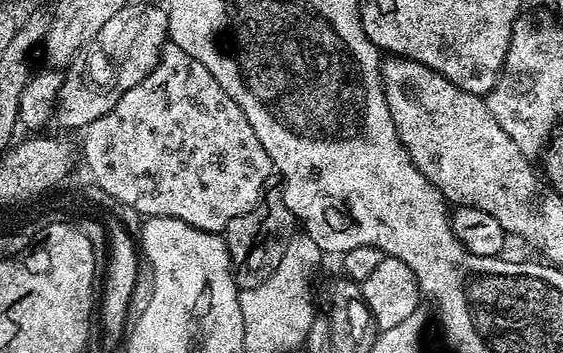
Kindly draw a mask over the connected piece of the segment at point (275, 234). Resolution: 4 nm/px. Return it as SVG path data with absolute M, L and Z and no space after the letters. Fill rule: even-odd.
M261 200L250 212L230 220L228 227L222 231L222 237L228 245L236 285L241 290L258 288L258 284L265 282L274 272L274 268L278 268L282 252L286 252L286 244L292 239L297 226L296 219L292 217L290 208L286 208L283 200Z

